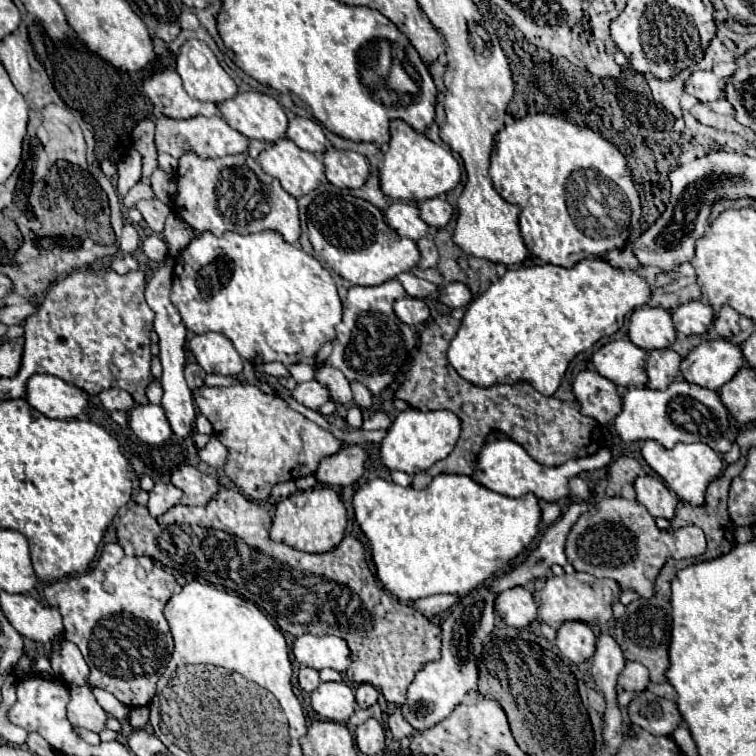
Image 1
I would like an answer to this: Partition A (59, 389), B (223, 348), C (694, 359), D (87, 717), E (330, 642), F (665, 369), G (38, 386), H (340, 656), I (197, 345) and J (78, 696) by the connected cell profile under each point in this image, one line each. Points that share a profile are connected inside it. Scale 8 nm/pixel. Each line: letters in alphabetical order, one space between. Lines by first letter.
A G
B I
C
D J
E H
F

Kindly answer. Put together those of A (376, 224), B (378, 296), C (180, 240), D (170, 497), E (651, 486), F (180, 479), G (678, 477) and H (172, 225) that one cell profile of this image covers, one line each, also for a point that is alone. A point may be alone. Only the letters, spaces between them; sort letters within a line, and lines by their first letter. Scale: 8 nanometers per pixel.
A
B
C H
D
E
F
G

